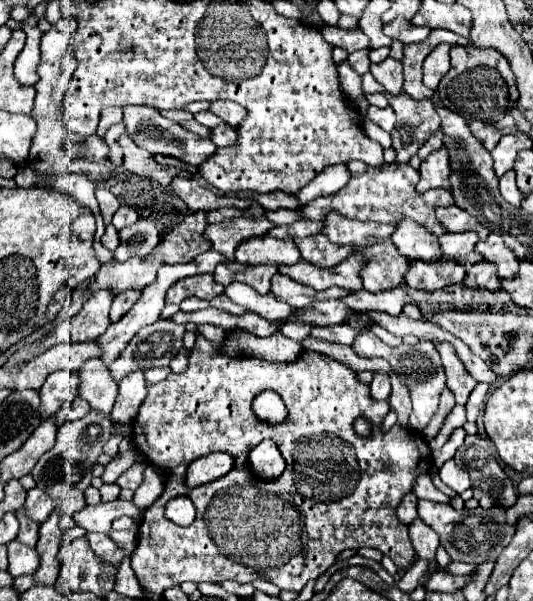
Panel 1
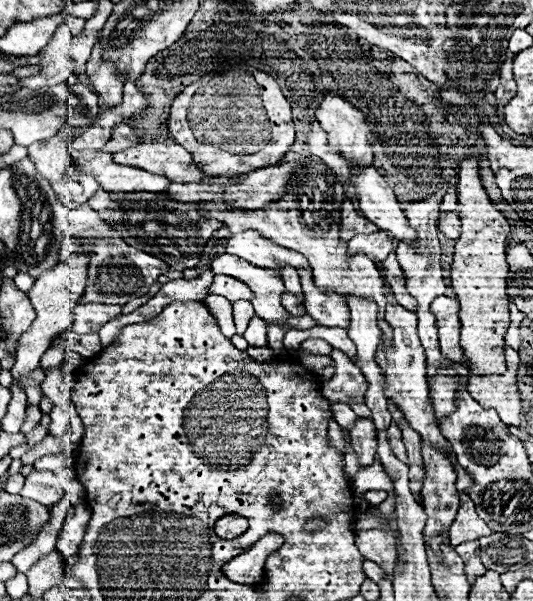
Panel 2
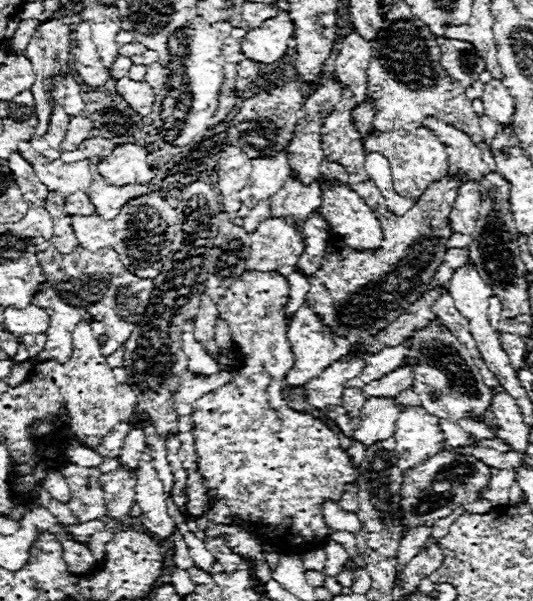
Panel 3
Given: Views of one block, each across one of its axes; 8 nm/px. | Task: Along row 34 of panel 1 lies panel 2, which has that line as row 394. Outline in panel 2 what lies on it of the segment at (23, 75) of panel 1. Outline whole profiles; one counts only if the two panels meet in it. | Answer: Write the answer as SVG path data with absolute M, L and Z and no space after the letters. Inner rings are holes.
M36 368L32 374L28 374L20 380L20 386L24 388L24 392L28 396L28 406L38 406L40 404L42 382L44 382L44 370L42 368Z

